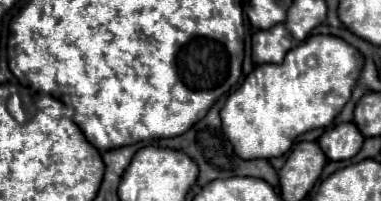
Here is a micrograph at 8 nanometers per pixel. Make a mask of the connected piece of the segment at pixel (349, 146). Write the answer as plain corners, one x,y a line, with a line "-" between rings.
339,123
319,137
319,147
331,161
351,159
363,145
363,135
355,123

